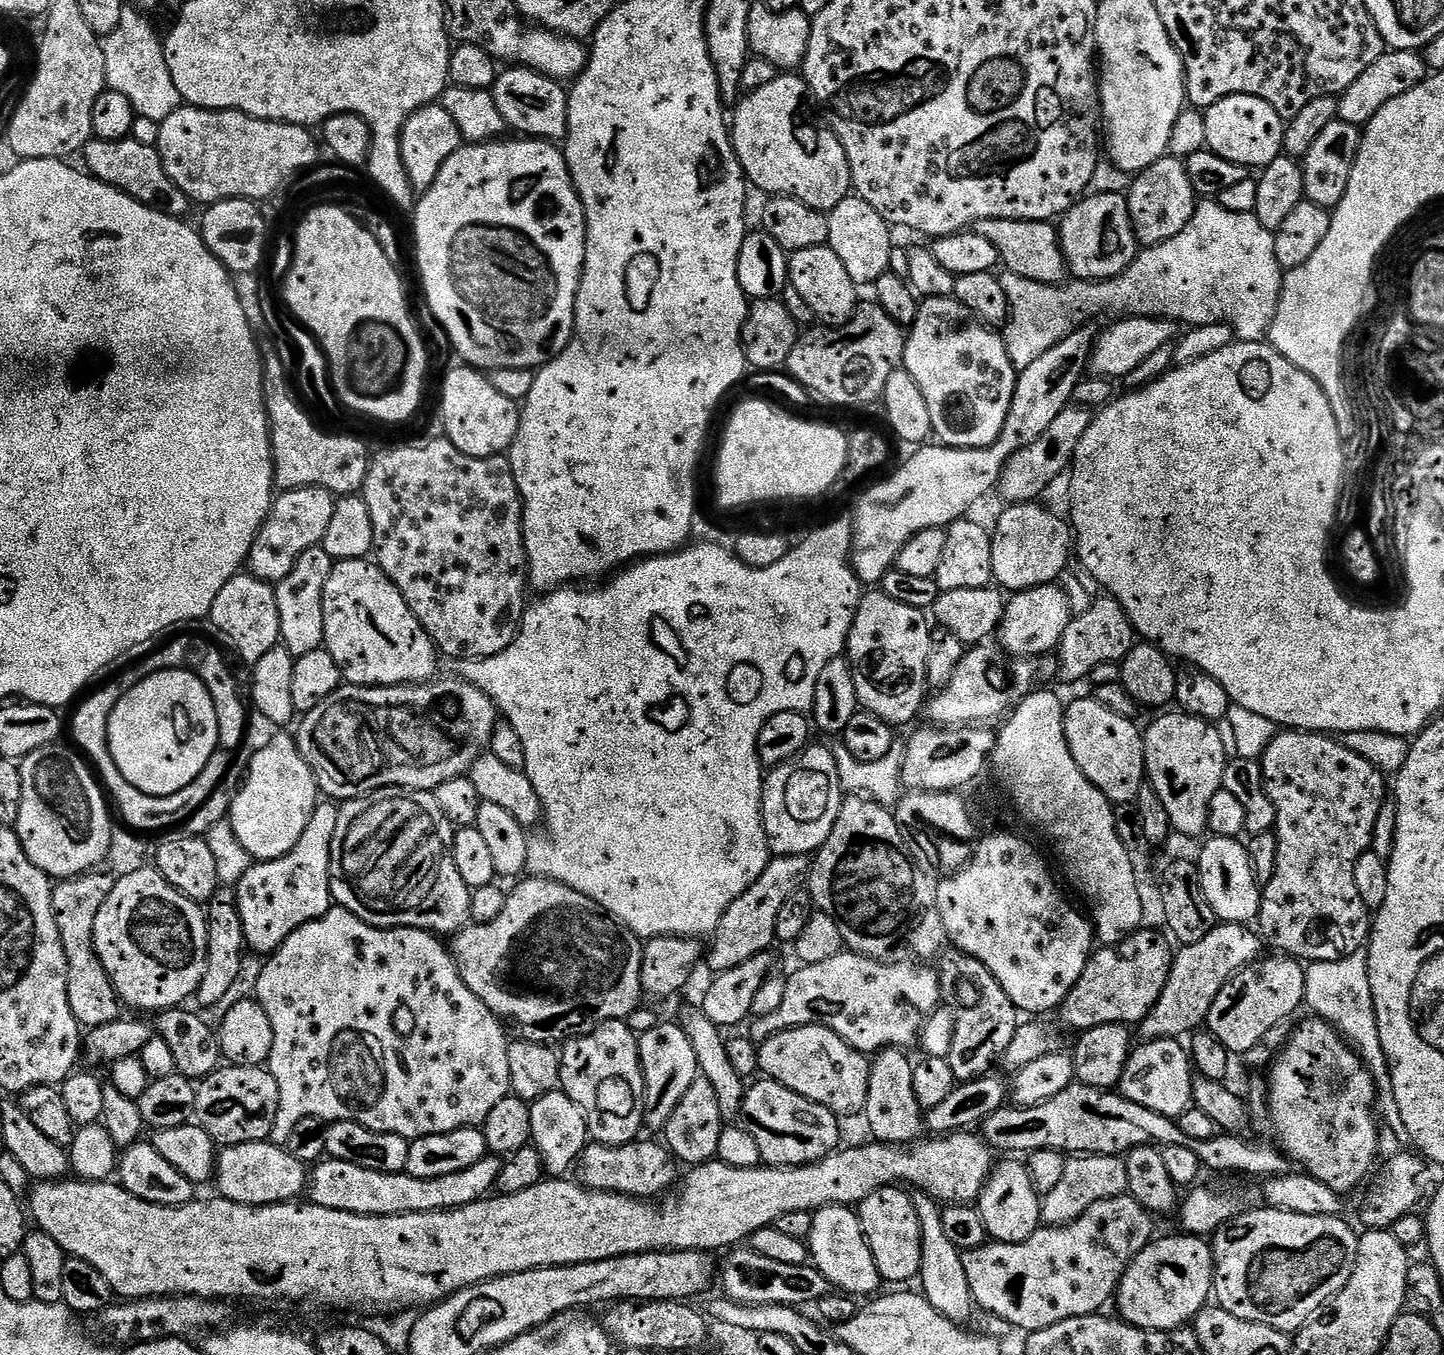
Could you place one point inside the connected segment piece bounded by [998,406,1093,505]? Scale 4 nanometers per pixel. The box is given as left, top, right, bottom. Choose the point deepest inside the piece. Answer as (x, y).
(1029, 472)

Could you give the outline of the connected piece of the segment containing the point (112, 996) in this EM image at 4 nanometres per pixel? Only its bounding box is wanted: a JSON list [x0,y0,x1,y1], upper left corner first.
[52,870,122,1030]

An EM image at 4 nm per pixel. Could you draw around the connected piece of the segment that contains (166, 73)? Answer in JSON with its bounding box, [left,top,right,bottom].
[103,10,182,121]

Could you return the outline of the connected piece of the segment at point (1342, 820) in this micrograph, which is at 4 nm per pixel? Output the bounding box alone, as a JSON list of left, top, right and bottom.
[1258,730,1386,962]

